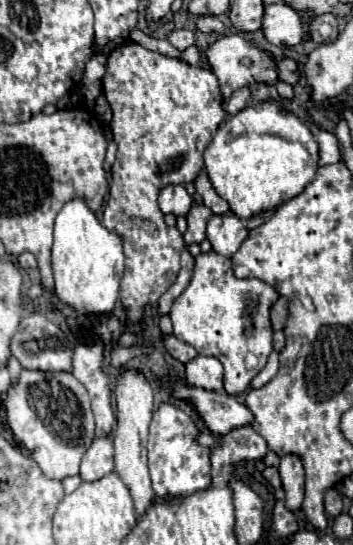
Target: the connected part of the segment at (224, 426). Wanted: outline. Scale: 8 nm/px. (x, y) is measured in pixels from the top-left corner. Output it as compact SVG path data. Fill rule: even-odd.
M176 384L174 396L190 400L214 434L224 436L234 428L248 426L254 418L252 412L246 408L246 404L240 404L234 396L226 392L208 392L204 388Z

